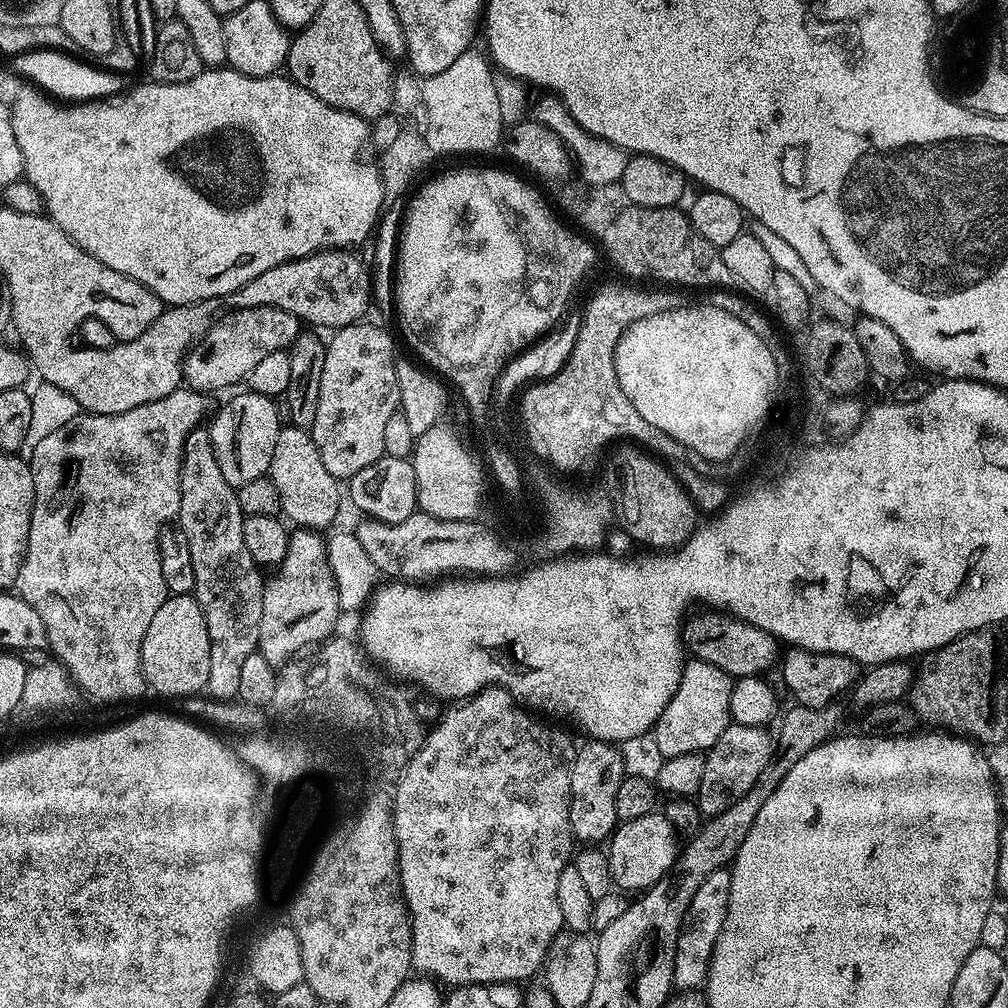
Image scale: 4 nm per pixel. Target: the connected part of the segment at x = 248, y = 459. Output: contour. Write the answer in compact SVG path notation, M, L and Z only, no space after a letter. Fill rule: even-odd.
M244 390L241 396L228 400L216 412L210 423L214 458L222 469L222 478L234 489L246 482L254 482L259 476L268 476L270 458L274 458L274 446L282 427L282 412L276 409L277 401L251 390Z

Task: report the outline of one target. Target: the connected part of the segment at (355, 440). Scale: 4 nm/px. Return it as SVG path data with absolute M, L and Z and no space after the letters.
M368 323L347 324L345 328L337 328L331 333L332 341L329 339L326 344L322 390L318 393L318 414L314 414L314 426L310 429L326 470L330 470L330 474L334 474L341 482L358 474L358 470L370 466L370 462L378 462L378 458L384 455L382 437L386 422L397 415L400 406L396 377L396 344L386 329Z

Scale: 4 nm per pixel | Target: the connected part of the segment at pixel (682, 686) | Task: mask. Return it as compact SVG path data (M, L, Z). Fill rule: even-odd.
M689 659L678 682L678 690L674 690L674 698L666 702L666 710L658 718L654 729L654 737L664 757L698 752L707 753L709 748L722 738L722 730L730 723L730 694L733 677L718 670L718 666L710 666L710 662Z

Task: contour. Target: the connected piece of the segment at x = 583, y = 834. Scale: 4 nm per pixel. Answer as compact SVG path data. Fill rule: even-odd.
M589 739L588 744L580 744L576 757L572 760L570 774L570 826L573 837L584 842L607 841L618 827L614 798L618 794L618 786L626 775L623 754L615 743L607 740Z

